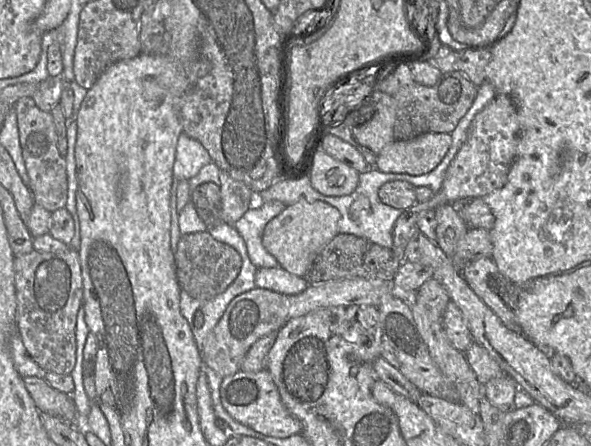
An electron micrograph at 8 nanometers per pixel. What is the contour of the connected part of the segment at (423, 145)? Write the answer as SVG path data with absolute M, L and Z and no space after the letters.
M423 133L408 140L395 140L377 155L376 168L386 173L419 176L442 161L452 143L450 133Z

